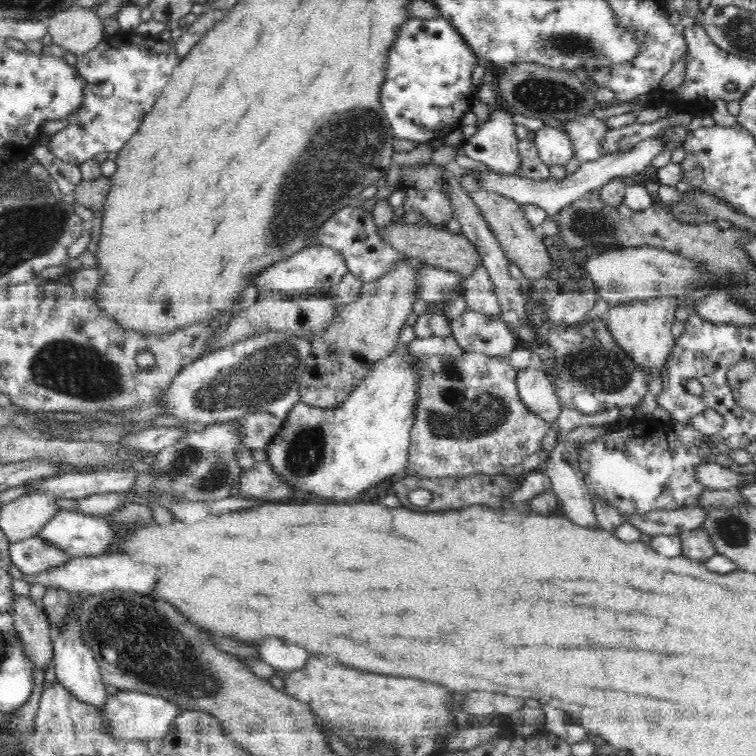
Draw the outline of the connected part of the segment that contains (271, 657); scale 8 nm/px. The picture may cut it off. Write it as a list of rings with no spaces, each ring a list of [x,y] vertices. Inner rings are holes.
[[[268,638],[266,642],[260,644],[258,648],[260,658],[278,670],[279,673],[292,672],[292,670],[302,670],[306,662],[310,660],[310,654],[302,650],[296,644],[286,644],[276,638]]]

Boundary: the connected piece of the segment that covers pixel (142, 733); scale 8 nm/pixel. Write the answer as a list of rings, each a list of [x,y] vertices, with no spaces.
[[[118,690],[116,694],[108,694],[106,704],[99,710],[108,720],[103,729],[104,732],[116,739],[127,741],[132,739],[146,741],[166,737],[166,734],[170,734],[170,730],[174,727],[174,720],[183,712],[180,705],[164,697],[128,690]]]

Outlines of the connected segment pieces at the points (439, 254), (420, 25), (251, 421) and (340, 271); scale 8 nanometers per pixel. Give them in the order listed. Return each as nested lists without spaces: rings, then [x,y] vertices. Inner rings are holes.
[[[400,214],[385,227],[377,229],[377,232],[383,241],[390,244],[402,256],[417,259],[434,268],[440,267],[440,269],[458,272],[464,278],[468,278],[478,265],[482,265],[481,256],[476,247],[462,232],[454,233],[447,228],[422,222],[405,223],[399,217]]]
[[[441,16],[436,18],[410,18],[403,22],[395,34],[387,54],[385,79],[380,90],[383,114],[397,138],[425,143],[444,139],[450,132],[462,126],[461,121],[472,108],[472,70],[477,65],[475,54],[456,32],[450,22]]]
[[[252,412],[240,420],[230,420],[230,423],[238,425],[244,446],[251,451],[264,451],[282,428],[282,420],[271,412]]]
[[[310,244],[300,250],[300,252],[292,254],[290,258],[276,262],[276,264],[264,268],[264,270],[260,270],[260,274],[250,280],[250,285],[256,286],[259,291],[272,289],[291,296],[293,292],[294,294],[296,292],[304,292],[304,290],[310,290],[310,288],[326,290],[330,286],[336,286],[348,273],[346,261],[344,261],[344,257],[342,257],[340,251],[320,244]]]

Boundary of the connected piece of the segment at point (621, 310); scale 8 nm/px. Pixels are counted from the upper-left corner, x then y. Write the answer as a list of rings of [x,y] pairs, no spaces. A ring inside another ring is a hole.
[[[662,296],[662,298],[648,298],[648,300],[634,300],[610,307],[606,316],[608,331],[616,345],[624,350],[624,353],[632,359],[632,363],[638,369],[645,370],[648,381],[654,376],[662,376],[662,370],[666,368],[667,361],[675,348],[675,339],[672,335],[672,324],[676,319],[676,296]]]

